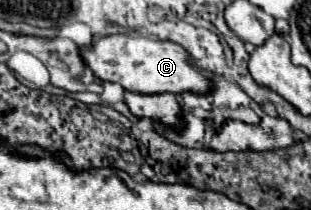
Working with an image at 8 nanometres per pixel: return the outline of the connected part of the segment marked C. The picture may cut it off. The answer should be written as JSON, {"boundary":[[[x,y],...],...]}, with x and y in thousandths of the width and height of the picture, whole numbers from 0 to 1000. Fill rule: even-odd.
{"boundary":[[[402,162],[305,181],[280,229],[260,229],[260,276],[299,333],[305,371],[331,390],[376,390],[402,429],[441,448],[511,448],[511,438],[666,438],[678,381],[646,362],[601,248],[556,200],[498,200],[492,181],[408,181]]]}

